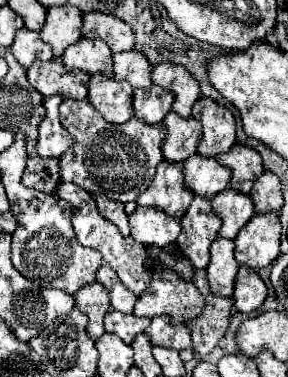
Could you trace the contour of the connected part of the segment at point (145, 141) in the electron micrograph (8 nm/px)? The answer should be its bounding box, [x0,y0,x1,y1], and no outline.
[60,101,162,201]

